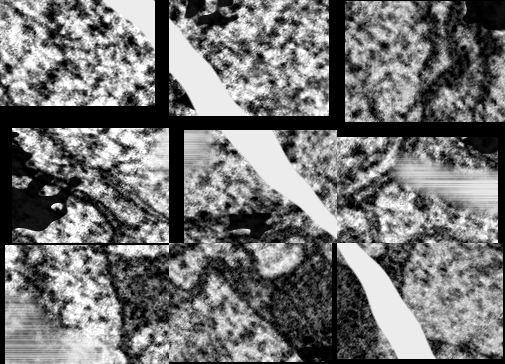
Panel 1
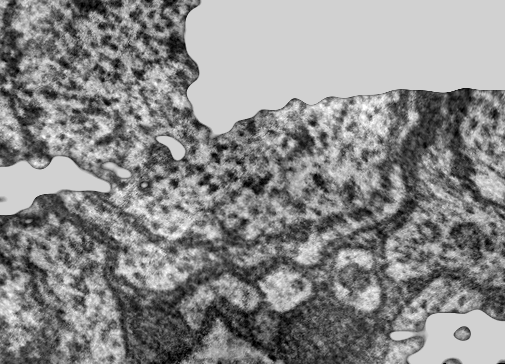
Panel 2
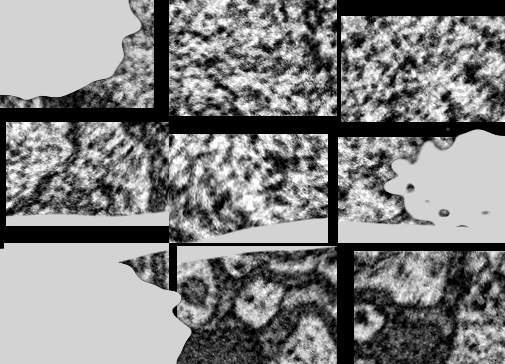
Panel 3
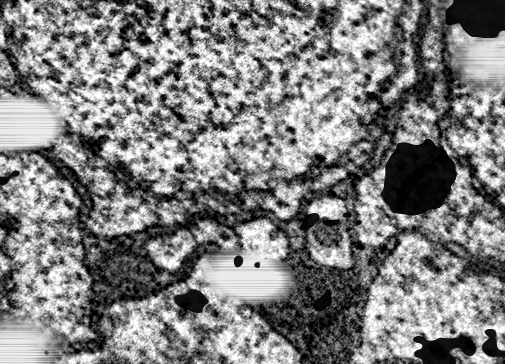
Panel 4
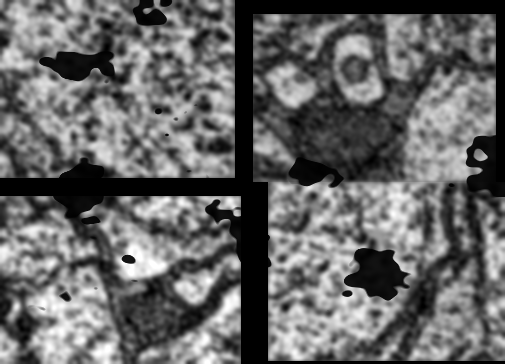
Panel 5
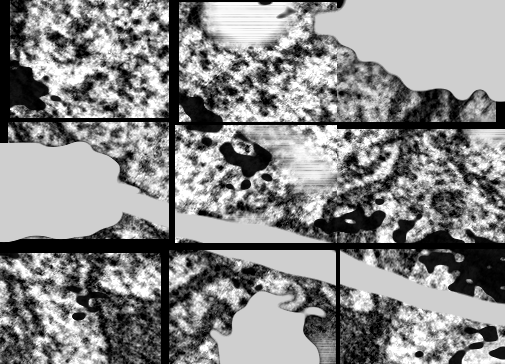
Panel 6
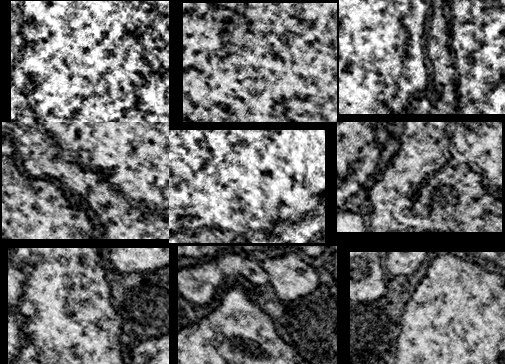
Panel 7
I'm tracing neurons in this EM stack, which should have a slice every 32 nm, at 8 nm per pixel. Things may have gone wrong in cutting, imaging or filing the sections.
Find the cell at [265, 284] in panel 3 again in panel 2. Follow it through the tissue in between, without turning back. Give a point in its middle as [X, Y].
[284, 290]

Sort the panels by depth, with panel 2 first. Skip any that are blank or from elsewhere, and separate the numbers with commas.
2, 6, 1, 4, 7, 5, 3

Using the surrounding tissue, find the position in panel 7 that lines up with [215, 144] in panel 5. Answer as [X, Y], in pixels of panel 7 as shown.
[207, 164]

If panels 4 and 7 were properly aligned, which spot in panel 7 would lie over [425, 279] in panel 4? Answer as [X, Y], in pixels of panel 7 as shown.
[458, 300]

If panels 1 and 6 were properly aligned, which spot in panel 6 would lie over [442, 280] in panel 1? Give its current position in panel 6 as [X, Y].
[426, 340]

